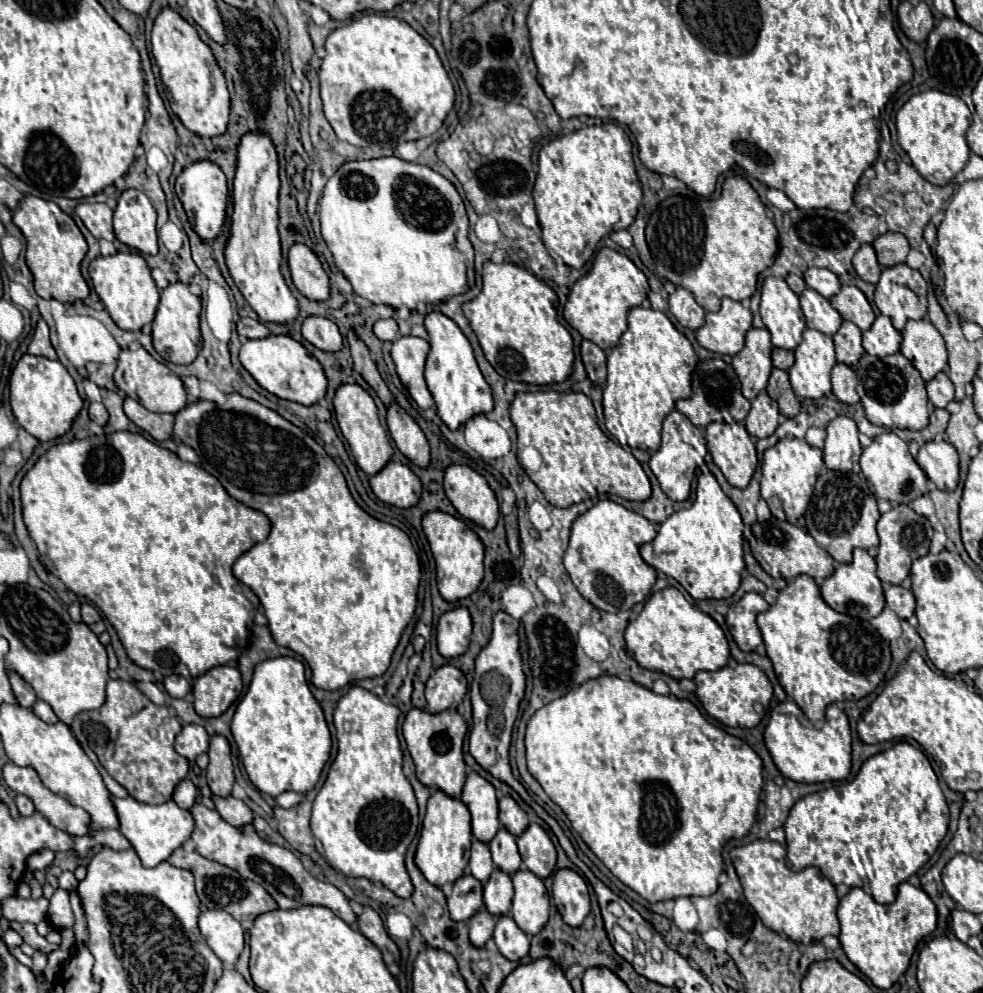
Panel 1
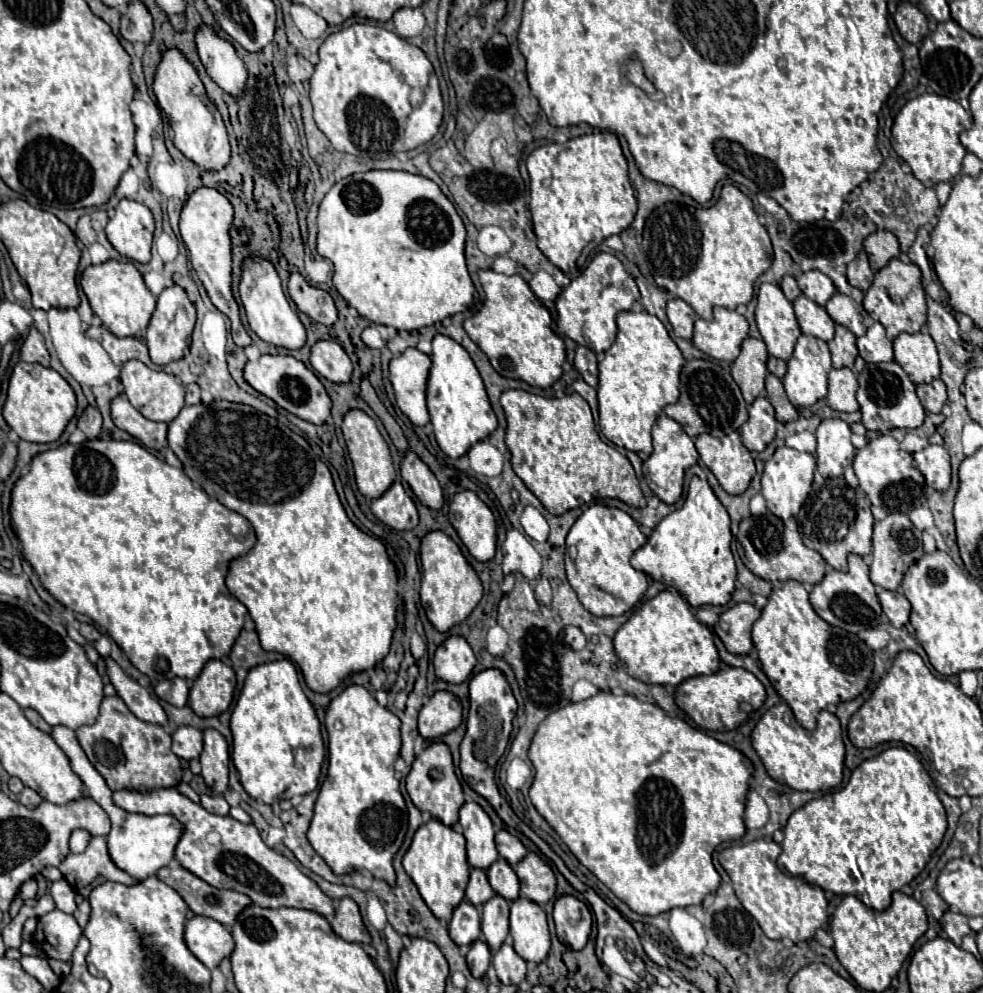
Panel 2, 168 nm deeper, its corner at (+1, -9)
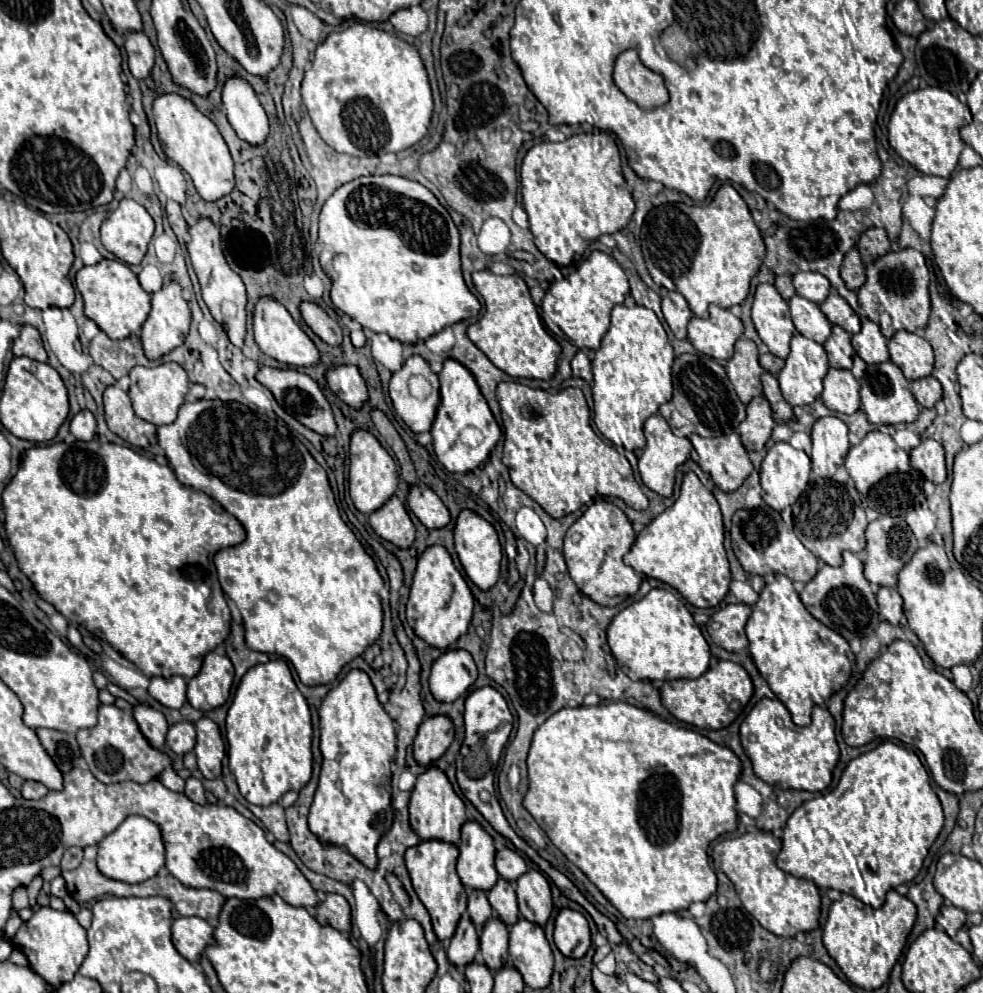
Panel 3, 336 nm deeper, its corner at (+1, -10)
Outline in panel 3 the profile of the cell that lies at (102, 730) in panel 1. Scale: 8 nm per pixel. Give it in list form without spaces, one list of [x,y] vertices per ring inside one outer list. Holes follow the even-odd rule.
[[[115,704],[101,706],[99,708],[99,720],[91,730],[79,730],[77,732],[77,744],[81,748],[81,754],[93,772],[97,780],[103,784],[117,784],[117,782],[137,782],[145,784],[155,780],[165,768],[173,766],[173,760],[163,750],[149,744],[149,740],[139,730],[135,718],[117,708]]]

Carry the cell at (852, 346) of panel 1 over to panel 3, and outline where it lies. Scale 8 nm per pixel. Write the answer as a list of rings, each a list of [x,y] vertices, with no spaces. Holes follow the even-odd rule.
[[[833,326],[831,336],[827,338],[823,346],[829,356],[831,368],[851,368],[853,366],[855,350],[851,346],[851,336],[841,326]]]

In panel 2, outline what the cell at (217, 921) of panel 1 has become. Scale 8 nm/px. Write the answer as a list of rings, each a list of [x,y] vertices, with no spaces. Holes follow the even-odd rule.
[[[201,915],[191,917],[185,923],[185,945],[189,951],[207,967],[215,969],[221,959],[231,955],[235,949],[235,941],[231,933],[215,919],[207,919]]]

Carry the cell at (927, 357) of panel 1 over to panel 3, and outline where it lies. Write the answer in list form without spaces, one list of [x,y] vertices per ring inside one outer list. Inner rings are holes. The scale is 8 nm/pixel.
[[[899,330],[887,342],[887,346],[891,352],[891,362],[895,362],[903,370],[909,382],[931,376],[935,358],[933,358],[933,348],[925,338],[907,330]]]

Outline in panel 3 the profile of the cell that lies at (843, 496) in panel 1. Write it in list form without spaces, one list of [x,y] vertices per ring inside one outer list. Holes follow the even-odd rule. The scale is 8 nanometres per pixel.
[[[825,478],[813,480],[807,486],[807,490],[799,496],[799,500],[793,504],[793,522],[795,534],[801,540],[801,544],[829,566],[843,564],[841,552],[849,550],[857,554],[867,546],[865,540],[867,520],[865,510],[861,506],[861,496],[855,490],[855,486],[845,486]]]

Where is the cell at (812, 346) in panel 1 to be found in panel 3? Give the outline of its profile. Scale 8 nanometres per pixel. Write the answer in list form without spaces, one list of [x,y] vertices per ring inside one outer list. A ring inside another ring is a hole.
[[[795,334],[791,354],[779,372],[783,398],[791,406],[811,404],[823,392],[823,378],[829,370],[829,360],[823,344]]]

